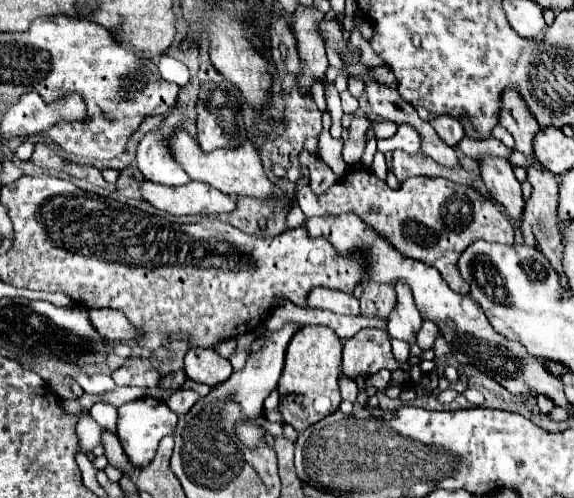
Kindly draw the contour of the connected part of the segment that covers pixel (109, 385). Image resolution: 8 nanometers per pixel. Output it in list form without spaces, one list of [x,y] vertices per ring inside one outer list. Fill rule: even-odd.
[[[74,366],[72,372],[74,372],[72,378],[82,386],[82,390],[84,390],[86,394],[102,396],[102,394],[108,394],[108,392],[112,392],[112,390],[116,388],[112,376],[108,376],[108,374],[94,374],[94,376],[88,376],[88,374],[86,374],[82,368],[78,368],[78,366]]]

